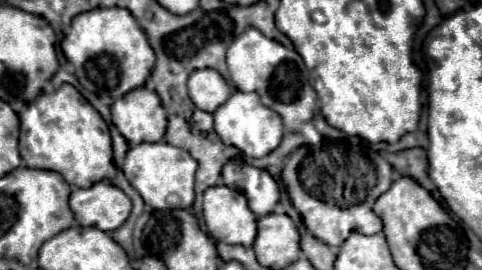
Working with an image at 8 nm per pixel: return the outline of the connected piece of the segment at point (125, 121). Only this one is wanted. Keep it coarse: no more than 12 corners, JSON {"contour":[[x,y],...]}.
{"contour":[[137,88],[111,106],[133,146],[161,142],[167,114],[153,90]]}

